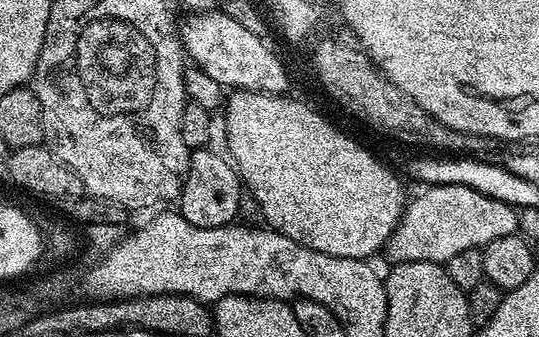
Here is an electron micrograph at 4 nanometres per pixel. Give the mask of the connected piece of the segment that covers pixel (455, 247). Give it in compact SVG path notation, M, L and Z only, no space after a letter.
M432 185L422 189L419 197L411 196L402 213L402 219L394 228L384 250L385 256L390 256L391 262L400 261L437 261L444 263L452 259L452 255L469 249L482 249L492 239L500 239L504 235L518 233L518 209L502 202L500 199L489 198L488 195L474 191L467 186Z

